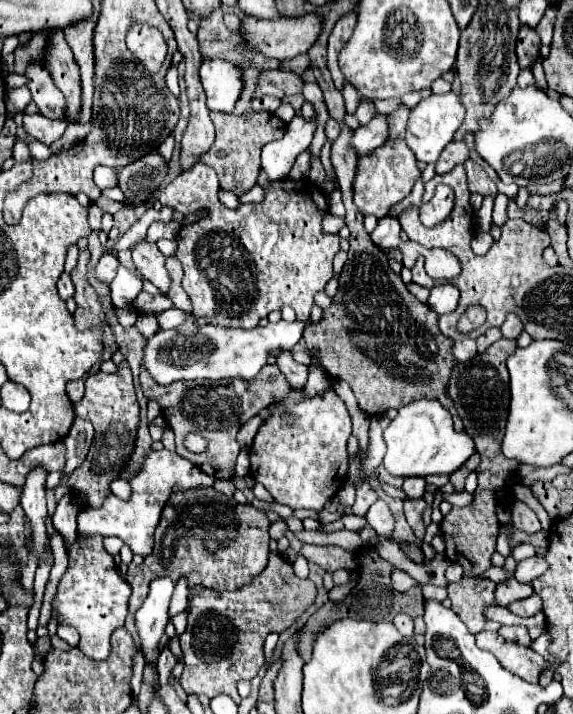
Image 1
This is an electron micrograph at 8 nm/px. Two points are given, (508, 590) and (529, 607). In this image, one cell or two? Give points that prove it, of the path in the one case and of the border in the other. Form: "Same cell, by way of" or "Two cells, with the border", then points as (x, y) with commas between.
Two cells, with the border (507, 608), (511, 603), (529, 598), (531, 595), (534, 594)

